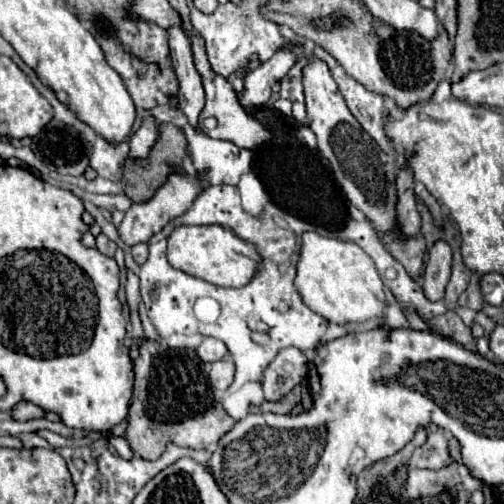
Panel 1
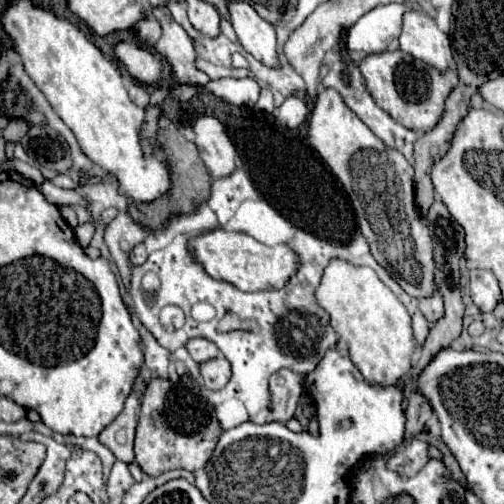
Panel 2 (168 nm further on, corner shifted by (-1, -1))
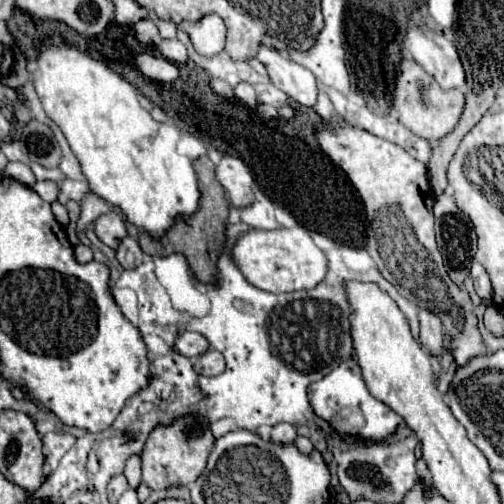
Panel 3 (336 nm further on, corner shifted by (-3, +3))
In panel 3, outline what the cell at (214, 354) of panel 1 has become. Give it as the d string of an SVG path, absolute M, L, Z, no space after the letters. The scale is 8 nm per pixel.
M185 331L177 337L175 349L179 353L183 353L185 357L197 357L197 355L203 355L205 351L209 351L209 341L201 333Z

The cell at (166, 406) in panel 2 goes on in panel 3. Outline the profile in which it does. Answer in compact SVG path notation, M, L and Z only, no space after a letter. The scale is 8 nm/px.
M175 417L173 423L163 425L159 423L147 437L147 443L141 453L143 463L143 481L149 489L165 489L171 485L189 485L203 473L207 465L207 457L215 445L215 437L209 429L207 421L201 417Z

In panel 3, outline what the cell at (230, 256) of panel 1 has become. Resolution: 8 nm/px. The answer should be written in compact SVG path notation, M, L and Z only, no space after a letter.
M303 227L273 229L273 231L249 229L241 233L233 243L231 259L251 285L269 293L311 289L327 273L327 259L323 251L313 243L311 235Z

